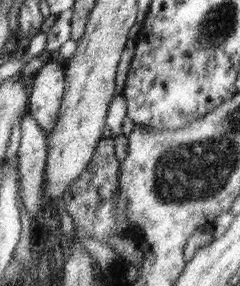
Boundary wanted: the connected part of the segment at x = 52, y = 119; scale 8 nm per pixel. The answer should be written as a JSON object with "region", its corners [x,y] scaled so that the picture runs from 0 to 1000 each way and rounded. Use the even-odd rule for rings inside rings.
{"region":[[[246,210],[183,220],[138,276],[138,297],[117,315],[117,385],[154,430],[179,444],[188,476],[204,483],[213,451],[238,427],[254,350],[267,350],[271,287],[263,287],[263,231]]]}

